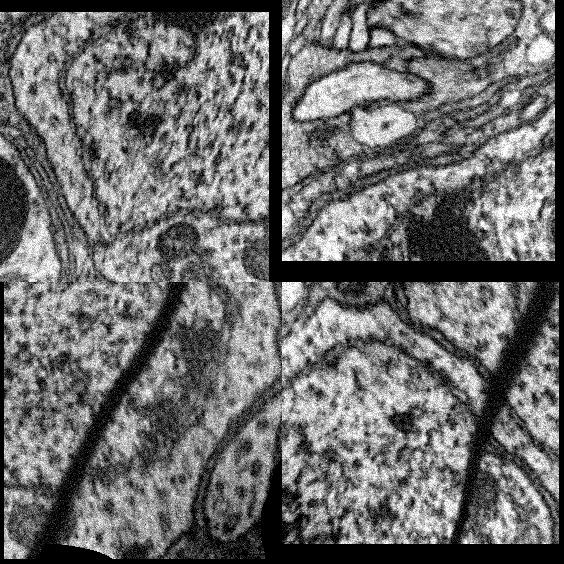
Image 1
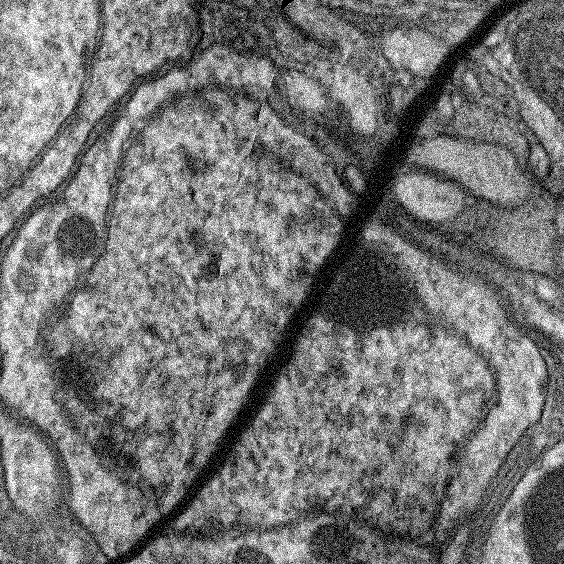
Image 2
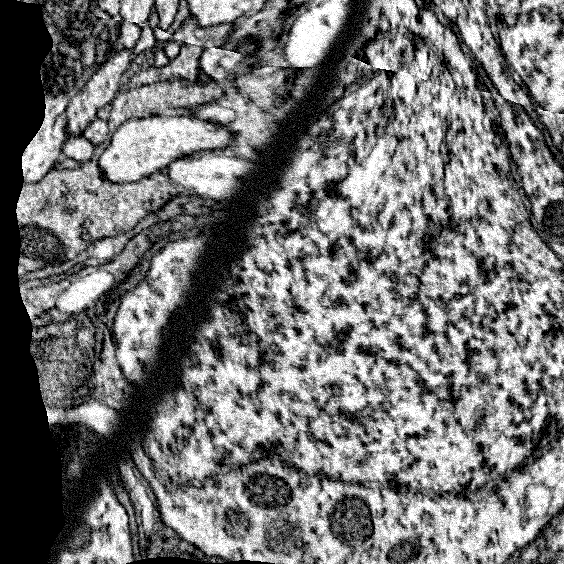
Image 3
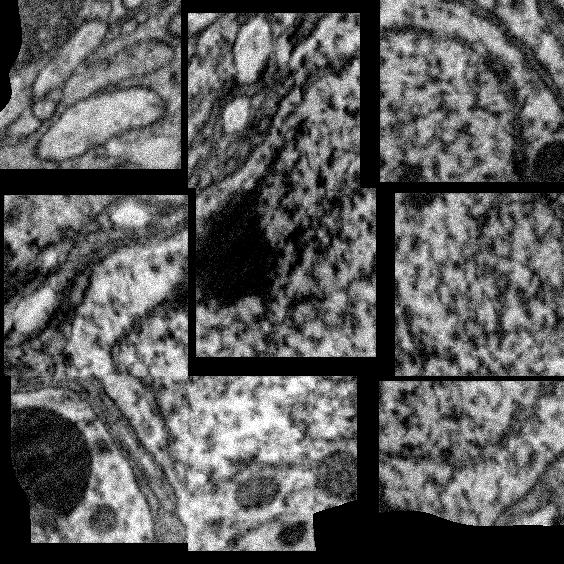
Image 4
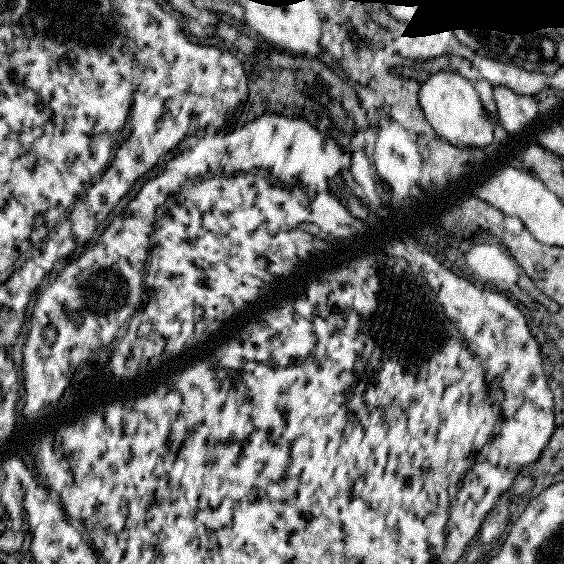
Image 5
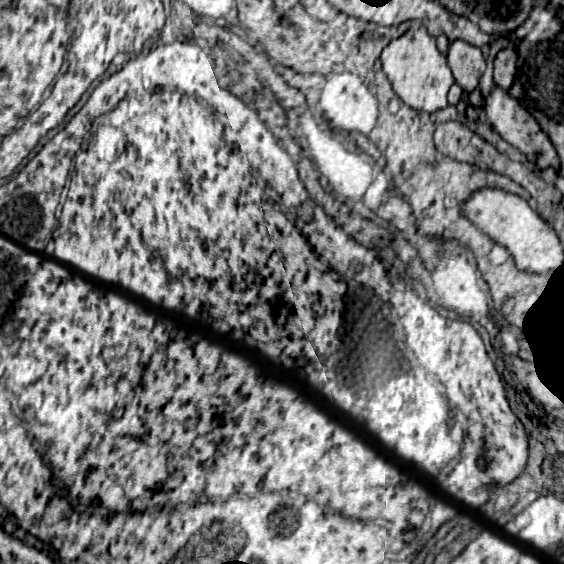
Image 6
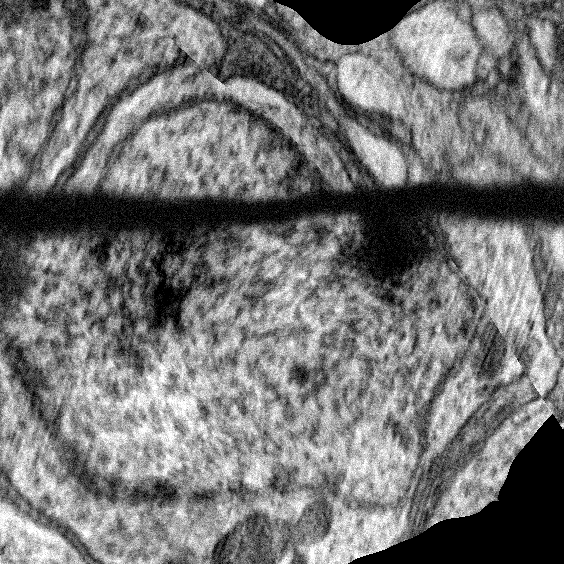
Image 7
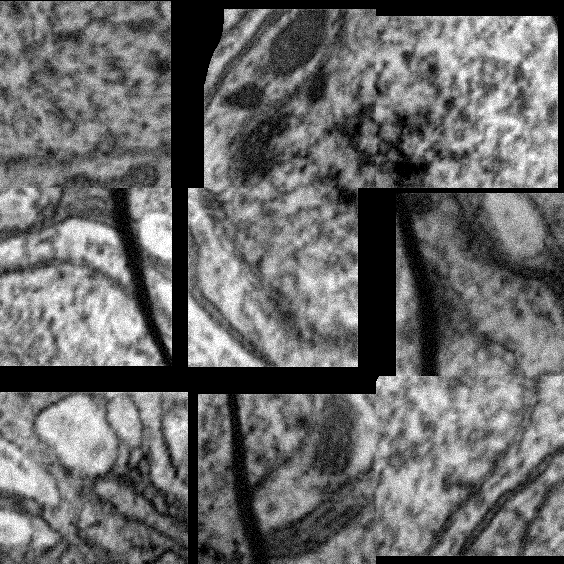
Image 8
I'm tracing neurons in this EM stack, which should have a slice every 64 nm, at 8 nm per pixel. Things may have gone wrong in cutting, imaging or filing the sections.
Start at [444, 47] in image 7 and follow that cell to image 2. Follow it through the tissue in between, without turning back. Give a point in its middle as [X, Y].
[420, 53]

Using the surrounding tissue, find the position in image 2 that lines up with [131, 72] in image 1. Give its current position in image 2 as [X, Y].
[424, 376]

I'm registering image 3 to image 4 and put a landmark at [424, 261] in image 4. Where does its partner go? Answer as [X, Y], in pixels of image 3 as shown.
[429, 301]

